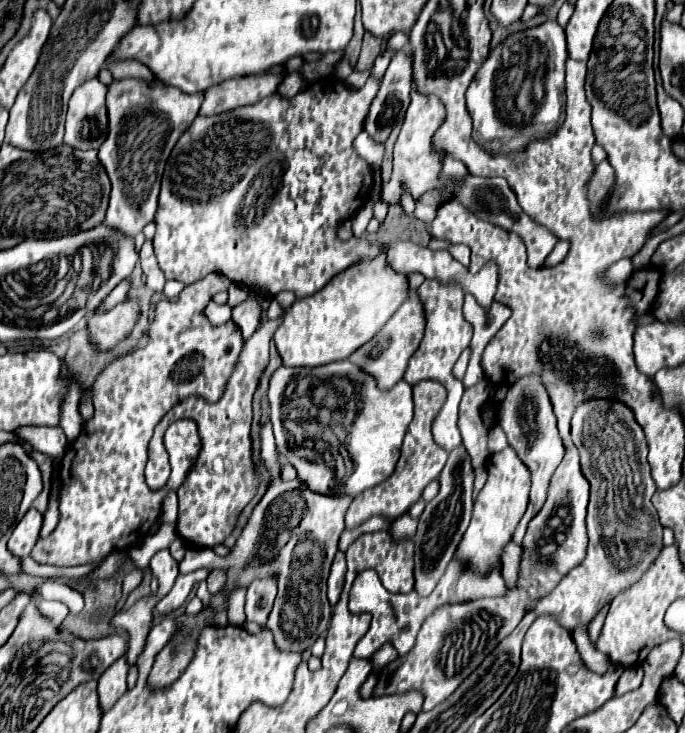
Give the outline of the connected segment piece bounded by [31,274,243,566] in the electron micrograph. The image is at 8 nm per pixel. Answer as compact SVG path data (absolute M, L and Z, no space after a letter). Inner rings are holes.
M209 274L203 280L189 284L181 296L171 302L159 302L155 310L155 320L149 326L149 340L143 348L115 360L105 368L105 372L93 384L93 406L95 414L81 430L79 438L71 444L59 464L59 480L61 480L61 520L53 534L45 540L39 540L31 552L31 558L39 564L51 566L77 566L85 562L99 560L109 556L113 550L129 550L143 542L149 534L149 528L157 522L161 512L161 500L170 491L175 491L184 482L187 473L193 466L193 460L199 454L201 440L197 434L197 426L193 420L177 420L165 432L165 448L169 452L171 474L167 484L161 490L151 490L145 484L145 464L147 464L147 444L153 436L153 428L163 418L163 414L181 398L191 394L203 396L207 402L217 402L225 390L225 382L233 372L237 356L243 348L241 330L232 320L220 326L213 326L203 314L205 306L213 298L213 294L227 290L231 282L221 274Z

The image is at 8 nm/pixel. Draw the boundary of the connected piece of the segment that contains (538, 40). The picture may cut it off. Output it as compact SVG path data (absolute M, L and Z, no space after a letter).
M557 20L513 32L491 48L467 90L475 142L493 154L501 154L523 150L533 138L551 136L563 122L567 56L565 30Z

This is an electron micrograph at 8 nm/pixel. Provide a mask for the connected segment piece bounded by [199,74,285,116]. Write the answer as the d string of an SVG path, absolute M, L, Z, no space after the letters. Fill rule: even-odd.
M263 74L263 76L245 76L225 80L205 92L205 100L201 104L201 116L211 116L219 112L233 110L237 106L249 106L257 100L263 100L269 94L275 94L283 74Z

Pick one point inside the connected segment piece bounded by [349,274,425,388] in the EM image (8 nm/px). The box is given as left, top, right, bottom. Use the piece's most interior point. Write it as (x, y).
(385, 356)

